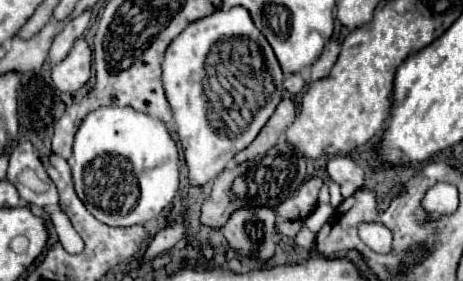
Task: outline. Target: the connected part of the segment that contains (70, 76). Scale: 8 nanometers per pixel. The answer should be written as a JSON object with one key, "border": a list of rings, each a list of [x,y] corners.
{"border":[[[79,39],[73,45],[67,59],[63,59],[51,69],[55,87],[65,93],[79,91],[91,79],[91,59],[93,59],[91,47],[85,43],[85,39]]]}

